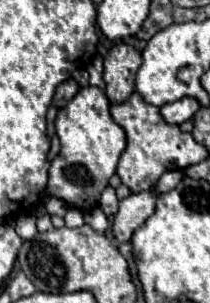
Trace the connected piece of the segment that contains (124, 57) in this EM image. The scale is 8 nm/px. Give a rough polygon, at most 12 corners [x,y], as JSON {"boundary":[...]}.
{"boundary":[[121,42],[107,52],[103,80],[111,104],[135,90],[141,54]]}

